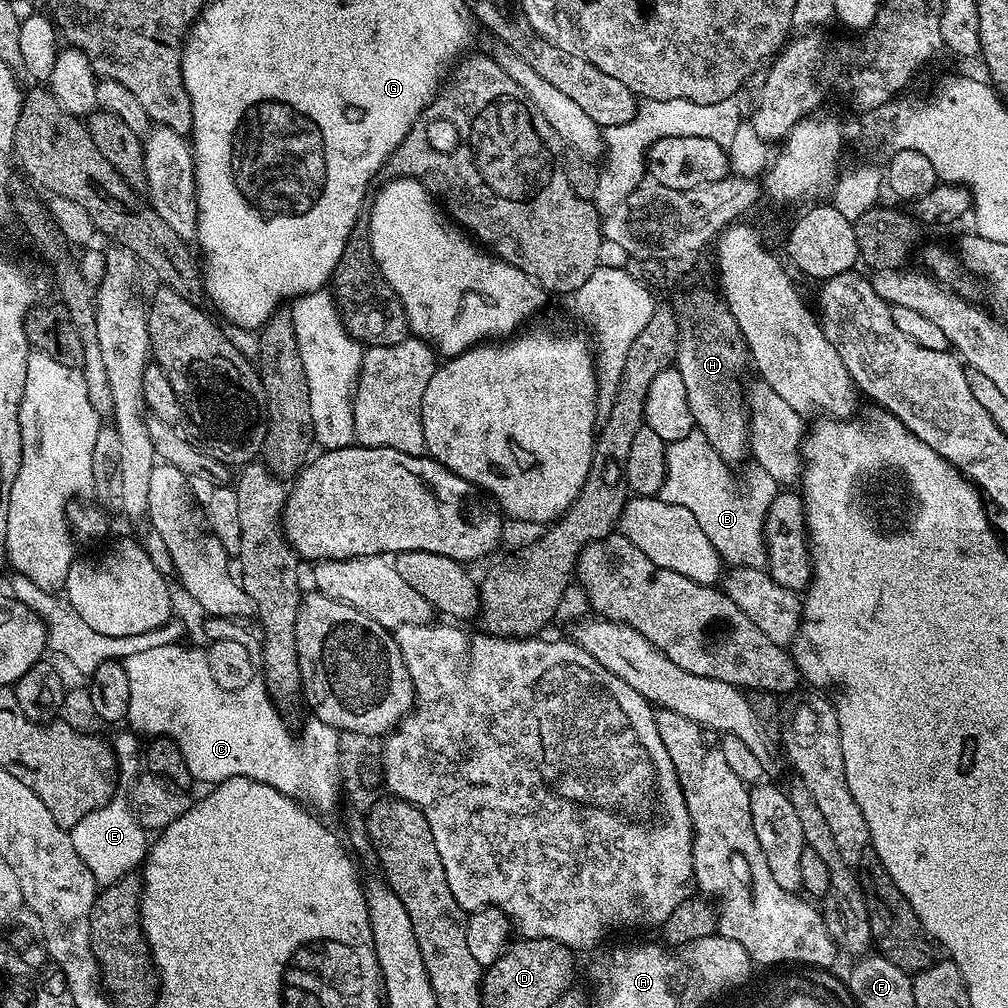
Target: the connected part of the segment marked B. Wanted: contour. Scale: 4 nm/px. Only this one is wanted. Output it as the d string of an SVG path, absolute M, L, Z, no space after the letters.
M694 430L686 438L668 444L666 478L659 497L674 506L686 506L686 510L698 518L698 526L702 526L706 538L710 538L729 565L765 570L768 555L764 545L764 519L770 502L774 502L778 485L766 470L753 467L751 471L748 484L752 489L748 496L743 496L728 473L731 472L729 465L713 450L707 438Z

